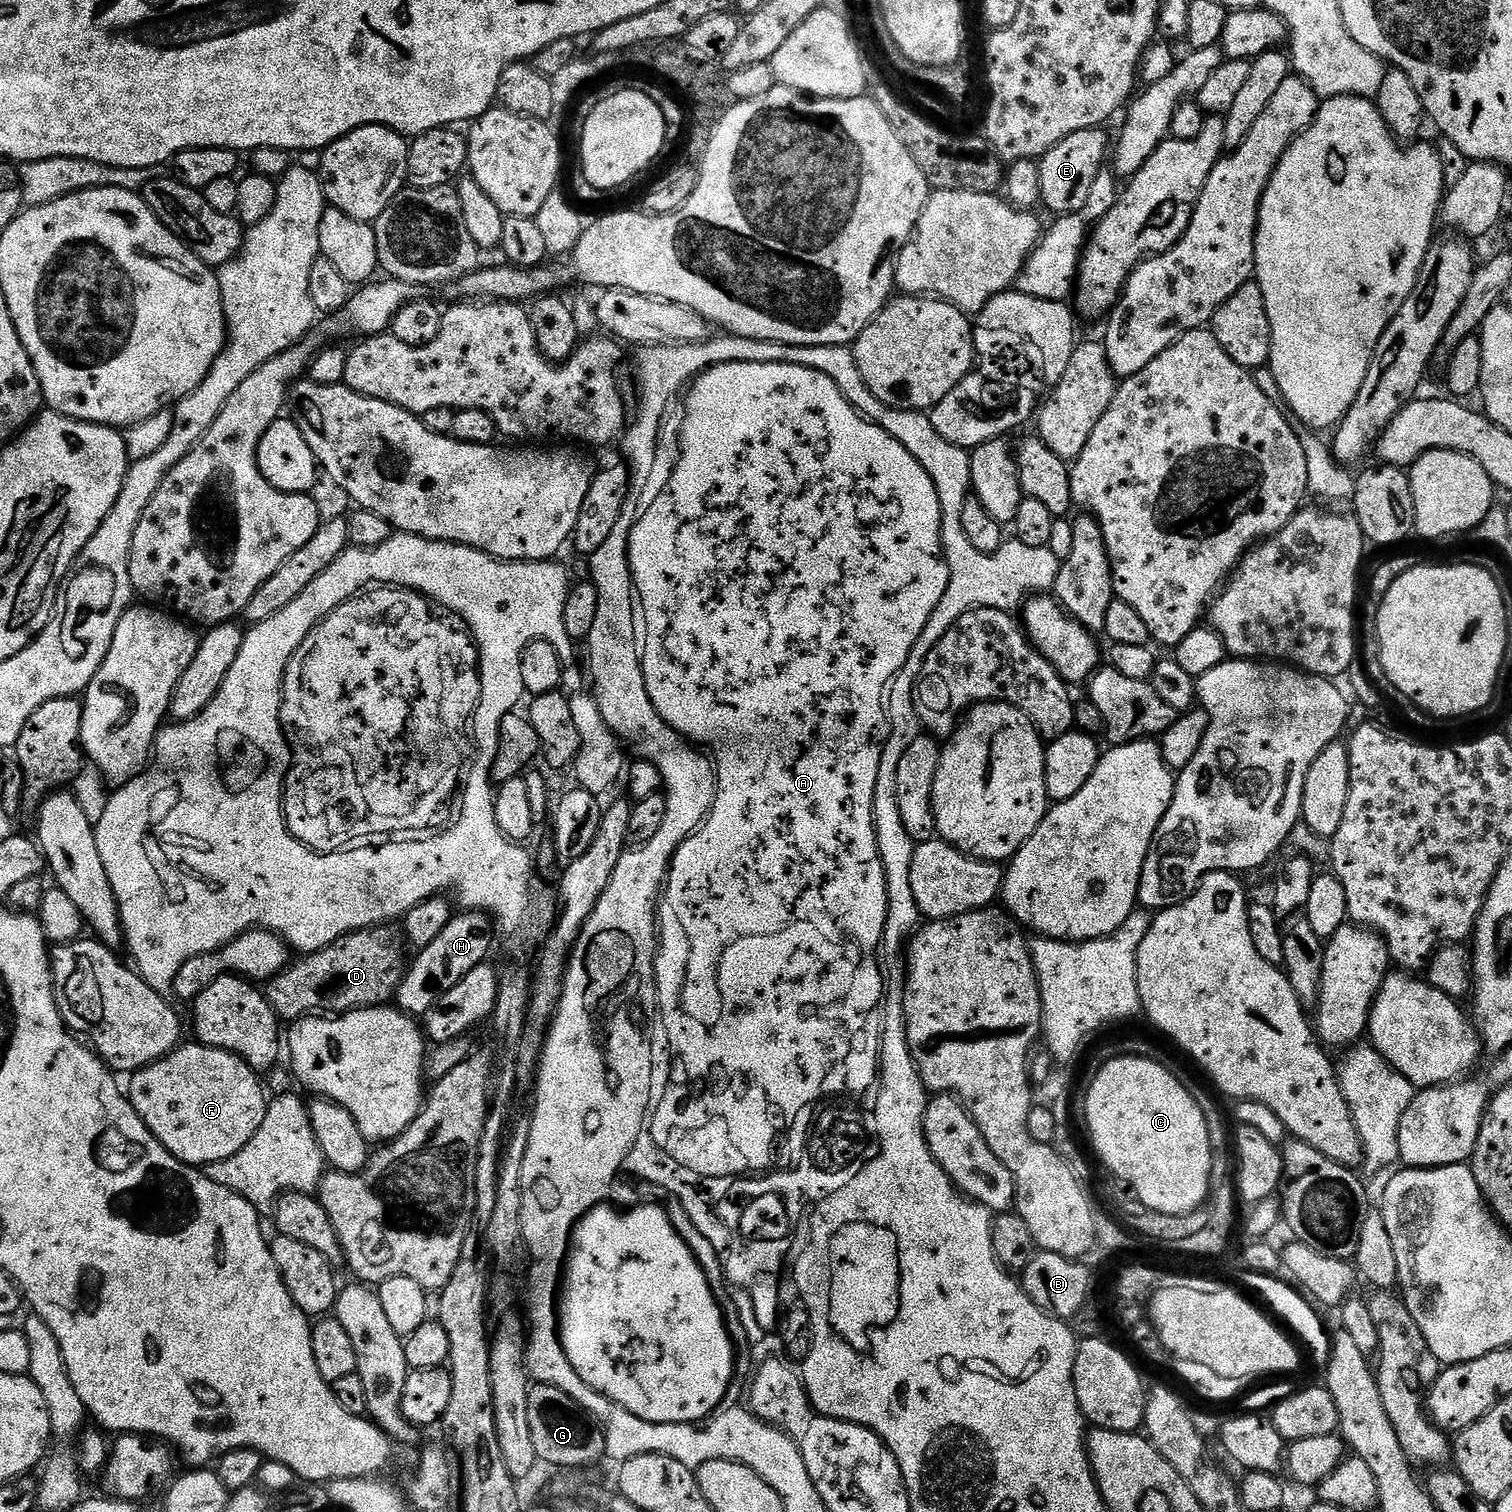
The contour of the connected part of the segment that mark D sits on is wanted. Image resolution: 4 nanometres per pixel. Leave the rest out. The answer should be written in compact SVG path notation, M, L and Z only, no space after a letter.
M380 926L375 931L364 928L361 932L351 932L322 950L307 953L297 964L289 963L266 984L267 998L277 1017L284 1022L295 1022L313 1014L343 1014L357 1008L387 1005L406 973L402 953L376 952L376 936L384 940L388 930Z

